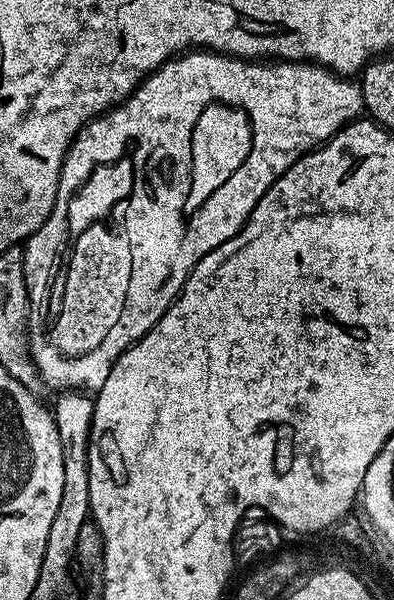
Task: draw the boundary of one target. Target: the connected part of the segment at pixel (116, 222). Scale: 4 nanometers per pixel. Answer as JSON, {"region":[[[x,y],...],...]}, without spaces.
{"region":[[[195,48],[177,55],[173,60],[159,66],[157,70],[147,73],[138,83],[138,87],[119,106],[90,119],[68,148],[66,159],[62,162],[56,204],[48,220],[44,220],[44,224],[38,229],[37,237],[54,246],[54,262],[50,262],[49,256],[40,250],[27,249],[24,253],[26,288],[31,308],[28,323],[30,355],[34,357],[43,383],[47,387],[51,386],[54,392],[67,390],[97,392],[104,384],[104,380],[108,380],[108,372],[120,355],[133,342],[144,337],[158,323],[160,316],[164,316],[164,312],[182,291],[182,286],[193,266],[201,258],[208,256],[208,252],[220,248],[220,244],[238,235],[242,225],[246,223],[248,216],[264,196],[264,192],[268,192],[273,182],[284,176],[284,172],[288,172],[288,168],[292,168],[292,164],[296,164],[298,158],[317,150],[349,122],[363,117],[365,109],[362,88],[357,81],[335,74],[333,70],[316,62],[278,60],[273,64],[267,64],[262,60],[243,60],[234,58],[231,54]]]}

